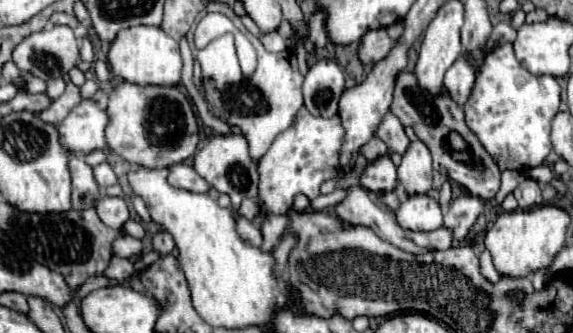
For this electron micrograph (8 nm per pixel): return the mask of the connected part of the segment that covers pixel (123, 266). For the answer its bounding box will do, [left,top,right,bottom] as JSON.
[105,256,135,284]

